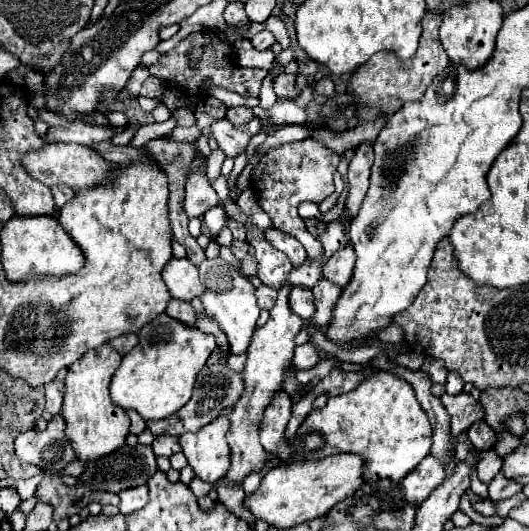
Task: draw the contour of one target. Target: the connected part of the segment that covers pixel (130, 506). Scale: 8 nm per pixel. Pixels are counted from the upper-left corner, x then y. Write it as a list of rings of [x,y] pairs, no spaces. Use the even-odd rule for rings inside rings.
[[[148,485],[126,489],[124,493],[120,493],[120,513],[122,515],[136,513],[140,507],[144,507],[148,503],[148,495]]]

